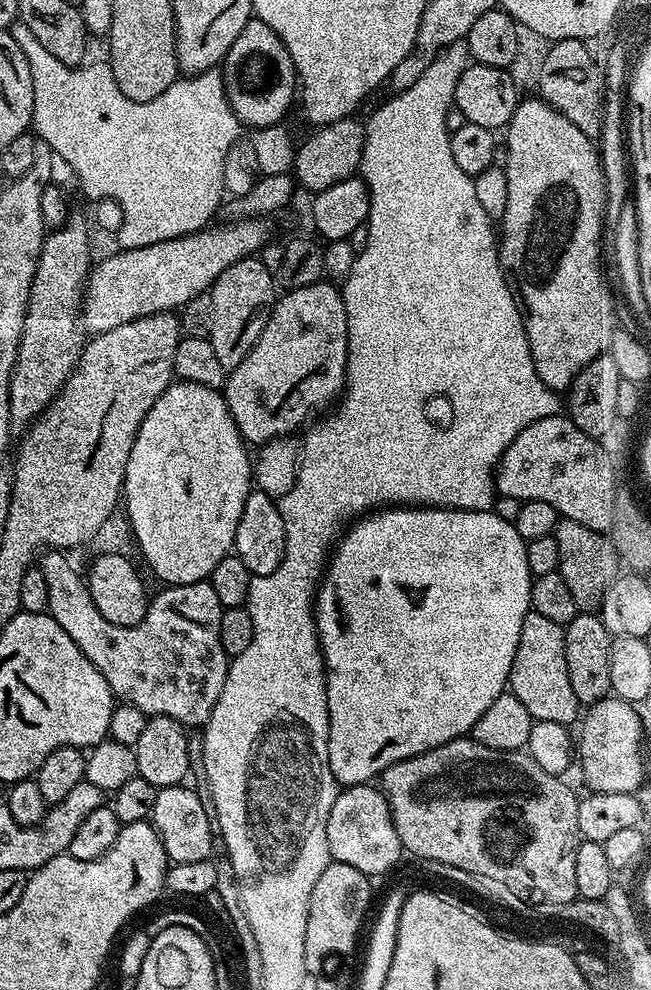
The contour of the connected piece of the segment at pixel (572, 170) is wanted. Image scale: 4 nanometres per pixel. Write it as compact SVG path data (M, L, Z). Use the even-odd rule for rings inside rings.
M533 98L533 100L521 99L510 118L506 135L508 135L508 157L502 161L502 167L506 174L507 197L506 214L498 228L500 267L503 268L509 284L512 285L513 293L522 305L524 329L530 342L530 354L534 358L534 370L538 370L538 378L542 378L542 382L552 392L564 394L572 387L574 378L582 369L590 366L590 362L594 362L594 358L605 355L611 349L612 336L618 331L615 312L617 309L614 307L612 296L604 282L600 263L600 235L604 229L606 173L601 164L601 153L594 141L586 138L586 134L582 134L582 130L578 130L578 126L574 126L574 122L570 122L570 118L566 118L558 109L551 108L545 100L539 98Z

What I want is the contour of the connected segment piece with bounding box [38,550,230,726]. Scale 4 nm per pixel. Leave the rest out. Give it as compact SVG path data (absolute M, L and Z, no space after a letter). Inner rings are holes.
M48 550L39 557L38 567L42 570L42 578L46 578L46 590L50 590L48 599L48 615L74 638L78 650L94 662L98 674L106 678L113 697L120 702L130 702L138 710L148 716L169 716L185 726L207 724L214 710L214 702L218 702L218 694L222 694L222 686L226 686L230 657L222 648L219 638L219 623L222 622L224 607L218 602L218 594L214 594L214 586L208 580L199 580L193 584L174 584L161 587L161 592L151 597L148 613L144 623L138 626L114 626L114 622L106 622L102 614L98 614L98 606L94 606L94 598L90 594L85 577L72 569L65 553L60 550ZM148 640L152 648L164 660L176 663L176 688L148 688Z

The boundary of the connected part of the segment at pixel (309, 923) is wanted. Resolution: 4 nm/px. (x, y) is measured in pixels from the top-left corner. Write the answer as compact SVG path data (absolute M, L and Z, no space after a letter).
M329 862L326 870L314 882L306 918L306 970L309 974L325 971L328 956L344 956L356 948L356 935L364 924L368 903L372 900L373 881L354 866Z

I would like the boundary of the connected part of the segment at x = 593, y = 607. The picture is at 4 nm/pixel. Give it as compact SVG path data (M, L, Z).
M561 519L554 535L560 555L558 571L574 598L574 606L580 612L595 613L606 598L606 590L610 590L617 576L621 575L622 561L619 553L605 533L590 530L590 526L582 526L573 520Z

